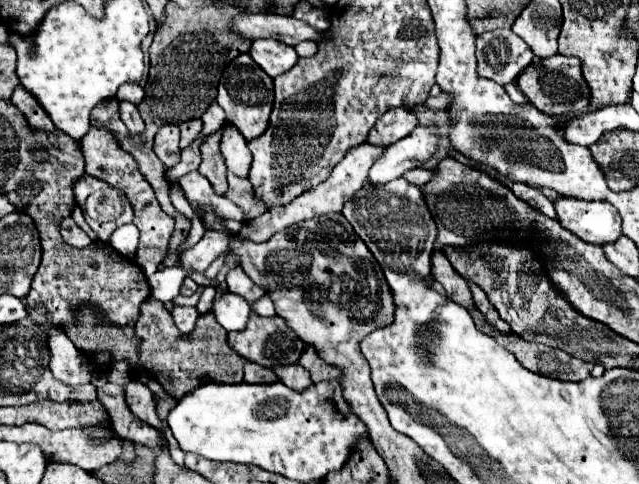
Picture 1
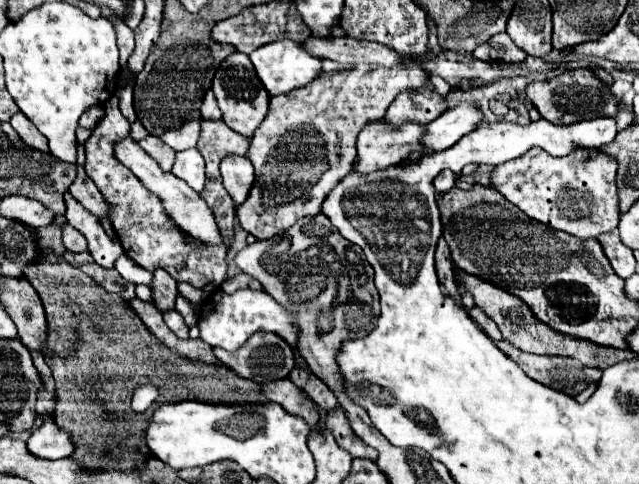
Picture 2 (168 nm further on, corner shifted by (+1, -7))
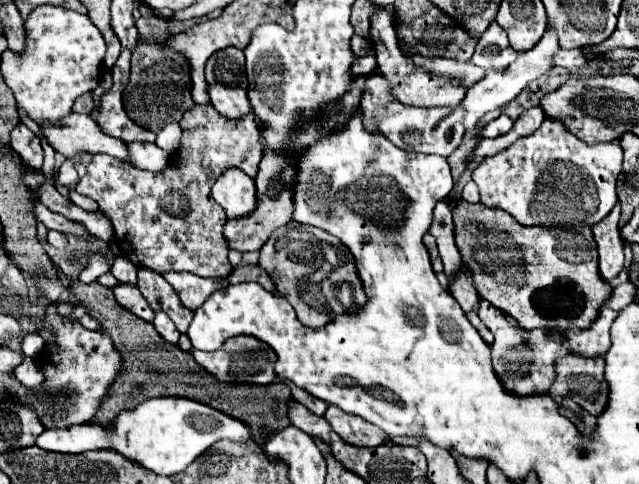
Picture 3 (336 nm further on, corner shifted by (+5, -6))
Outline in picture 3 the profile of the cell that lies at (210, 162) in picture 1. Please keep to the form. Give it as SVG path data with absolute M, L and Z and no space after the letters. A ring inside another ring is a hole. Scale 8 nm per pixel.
M194 104L180 120L182 140L176 154L172 154L170 164L160 172L146 172L136 170L134 166L126 166L126 162L110 158L106 154L96 154L88 164L88 172L84 178L78 180L76 192L92 198L98 208L110 218L116 244L122 254L136 264L138 268L150 268L156 272L192 272L202 278L220 278L232 272L228 262L228 246L222 238L222 230L226 224L226 214L222 206L218 206L210 194L214 182L226 168L240 168L242 172L256 178L258 164L262 156L262 144L258 144L258 126L254 122L254 112L238 118L228 120L214 110L210 104Z

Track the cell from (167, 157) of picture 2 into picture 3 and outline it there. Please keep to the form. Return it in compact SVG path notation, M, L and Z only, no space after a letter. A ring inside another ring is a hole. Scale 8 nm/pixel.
M130 142L126 146L128 146L128 154L130 154L130 164L136 166L136 168L140 168L140 170L158 172L170 160L170 154L164 152L164 150L160 150L156 144Z

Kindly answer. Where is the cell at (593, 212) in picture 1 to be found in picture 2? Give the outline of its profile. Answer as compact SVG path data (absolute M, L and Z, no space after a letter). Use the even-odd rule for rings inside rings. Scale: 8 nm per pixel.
M532 147L526 155L496 165L490 179L492 187L520 207L530 219L586 241L592 237L598 239L618 227L616 169L616 161L602 151L582 149L566 157L552 157L540 147Z

